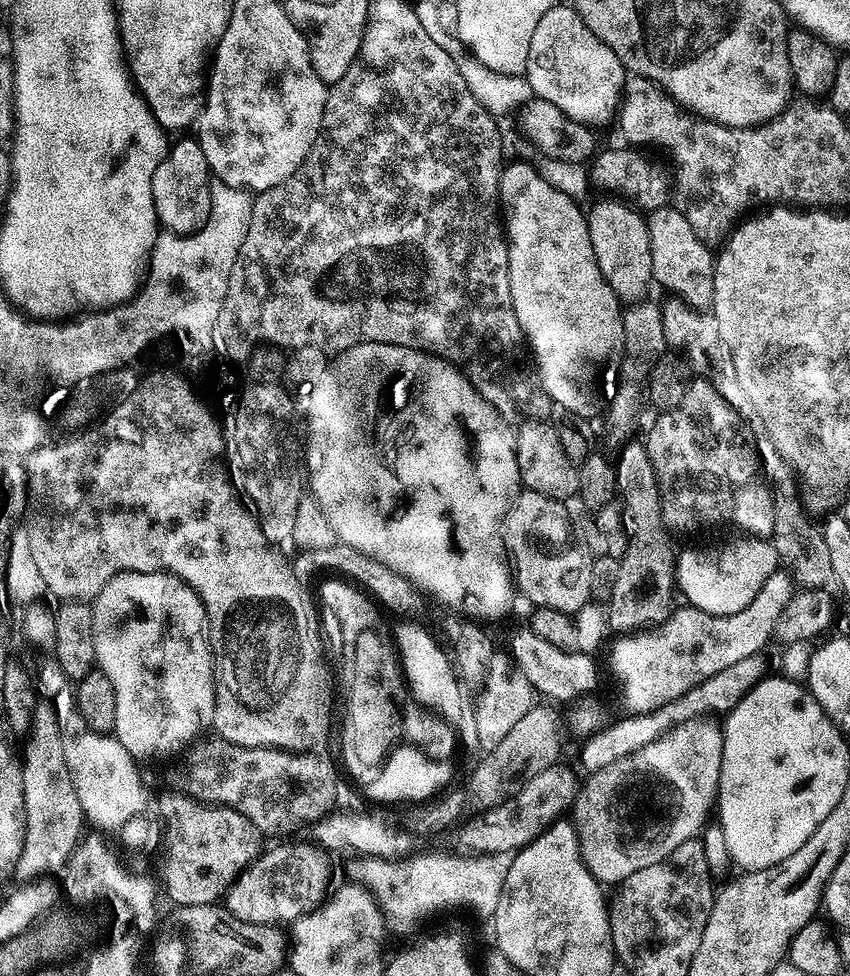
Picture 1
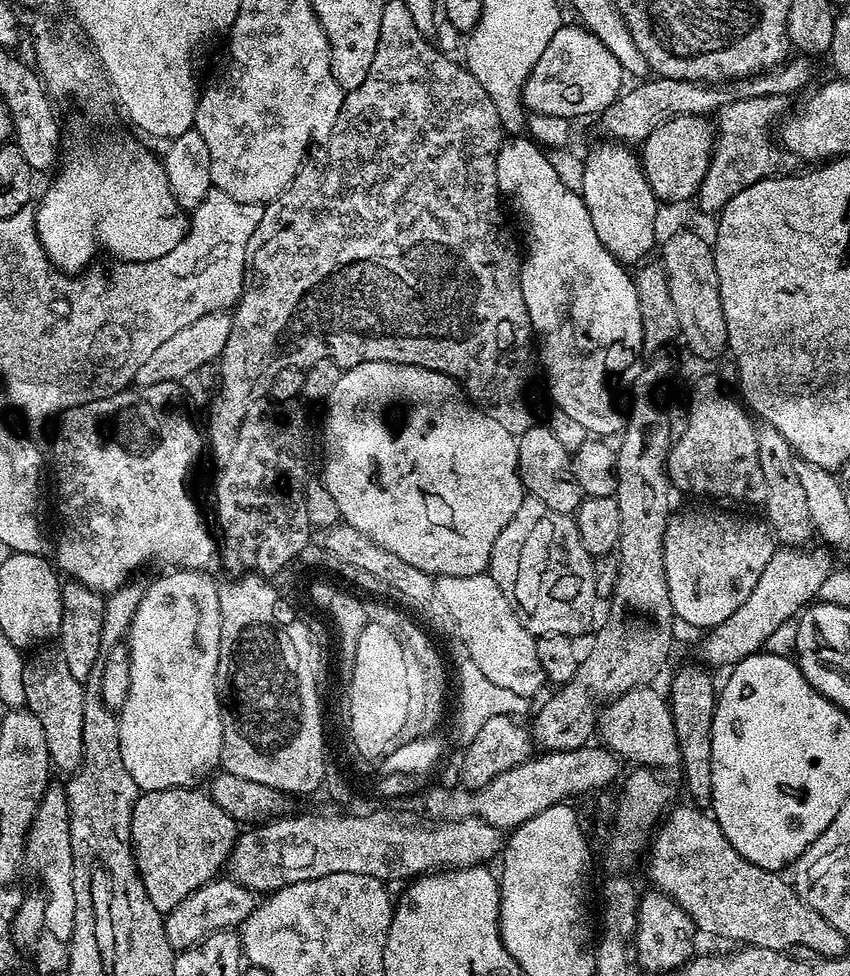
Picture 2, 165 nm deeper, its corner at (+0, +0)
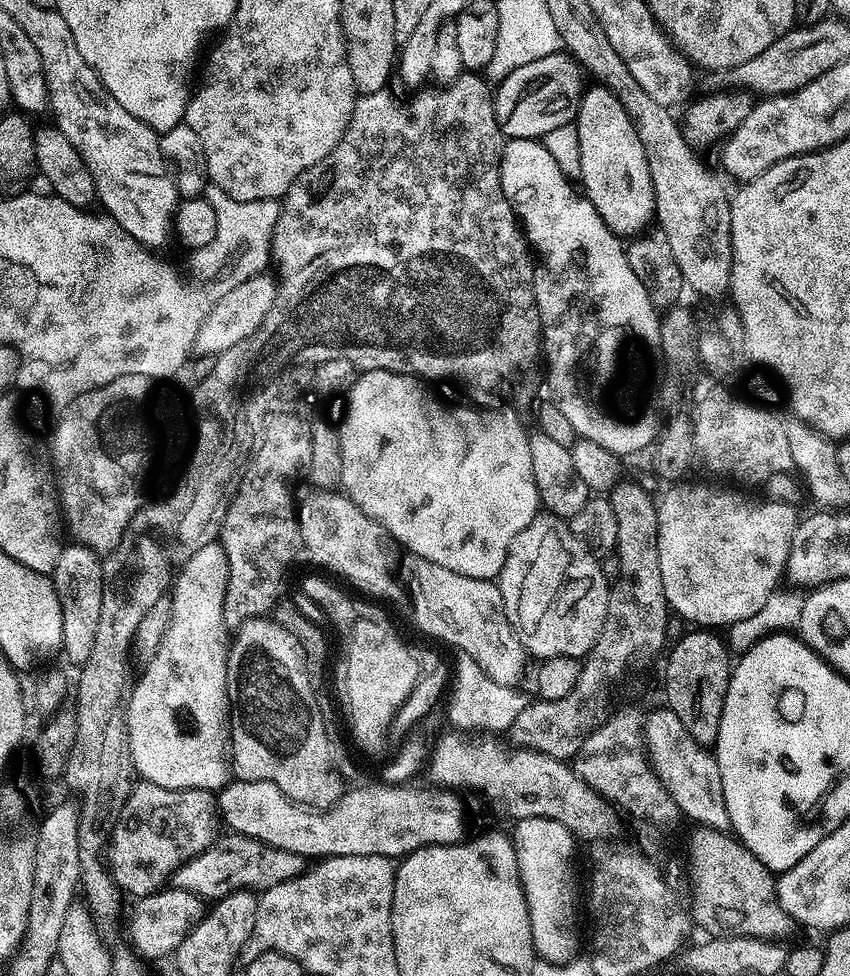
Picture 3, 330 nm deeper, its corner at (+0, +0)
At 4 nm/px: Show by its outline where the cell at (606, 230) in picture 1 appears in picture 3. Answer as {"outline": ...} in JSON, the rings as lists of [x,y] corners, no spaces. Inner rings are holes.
{"outline":[[[596,82],[592,84],[593,88],[585,87],[580,97],[580,109],[576,112],[575,126],[578,132],[578,143],[581,146],[581,176],[579,183],[584,184],[582,187],[583,195],[588,197],[588,201],[594,206],[594,210],[598,210],[598,214],[602,218],[602,222],[606,222],[606,226],[611,232],[616,233],[621,238],[631,238],[647,229],[653,223],[654,213],[656,210],[656,199],[654,198],[654,186],[650,178],[650,166],[646,162],[646,150],[642,150],[642,138],[638,138],[638,130],[634,126],[634,122],[630,118],[630,114],[626,112],[626,106],[622,106],[622,102],[618,100],[615,93],[603,84]]]}

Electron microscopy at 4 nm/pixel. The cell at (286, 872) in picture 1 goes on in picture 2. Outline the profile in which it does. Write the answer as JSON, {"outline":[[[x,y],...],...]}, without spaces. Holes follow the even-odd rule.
{"outline":[[[231,878],[212,880],[194,890],[194,894],[182,898],[182,902],[178,902],[178,906],[174,906],[174,910],[164,916],[164,929],[170,946],[174,950],[183,950],[197,944],[204,937],[211,936],[213,932],[239,929],[257,905],[257,893],[244,884]]]}

